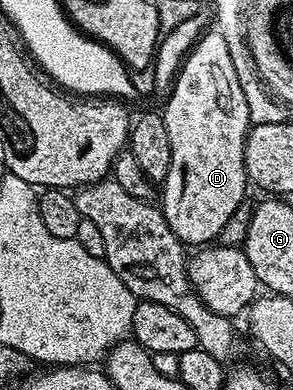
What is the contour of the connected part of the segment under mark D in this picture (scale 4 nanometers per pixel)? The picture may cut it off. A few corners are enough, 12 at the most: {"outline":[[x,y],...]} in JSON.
{"outline":[[217,30],[163,107],[159,207],[205,246],[245,200],[247,96]]}

